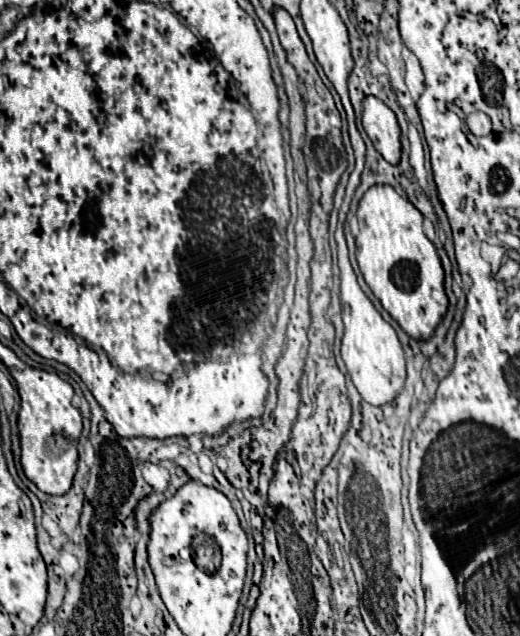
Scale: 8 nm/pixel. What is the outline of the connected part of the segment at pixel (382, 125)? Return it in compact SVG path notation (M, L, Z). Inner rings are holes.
M375 96L365 98L363 128L371 138L375 150L389 162L399 164L401 160L401 128L395 114Z

